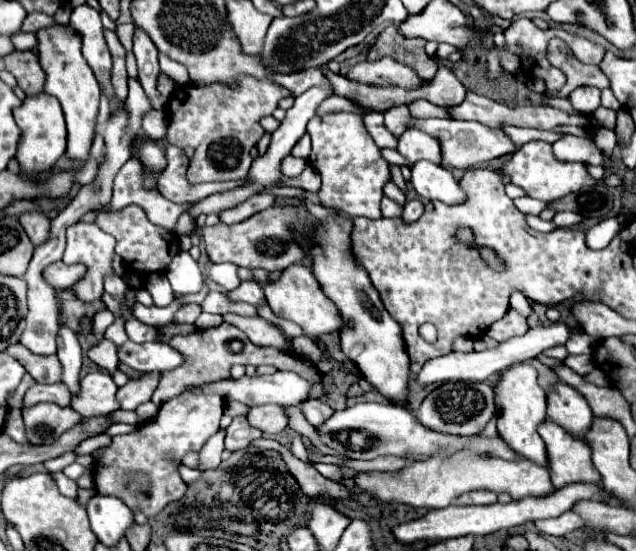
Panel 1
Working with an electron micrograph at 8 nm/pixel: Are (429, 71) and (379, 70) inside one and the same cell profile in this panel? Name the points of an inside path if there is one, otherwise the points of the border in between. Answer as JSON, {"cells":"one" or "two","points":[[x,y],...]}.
{"cells":"two","points":[[365,58],[368,61],[374,62],[378,61],[378,59],[389,57],[398,63],[408,65],[425,80]]}

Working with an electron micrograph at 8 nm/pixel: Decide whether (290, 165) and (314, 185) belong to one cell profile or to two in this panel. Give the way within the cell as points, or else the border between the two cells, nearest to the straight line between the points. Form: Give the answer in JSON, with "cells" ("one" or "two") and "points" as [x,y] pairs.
{"cells":"two","points":[[285,176],[291,178],[300,177],[300,175],[302,175],[302,172],[309,165]]}

